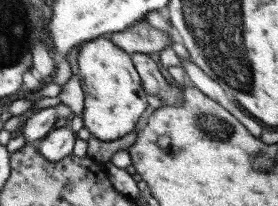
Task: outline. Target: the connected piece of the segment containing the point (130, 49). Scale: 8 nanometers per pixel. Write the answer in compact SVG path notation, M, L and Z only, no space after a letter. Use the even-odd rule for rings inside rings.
M146 20L118 32L118 34L110 34L110 42L114 42L114 46L118 46L120 50L124 50L126 54L152 54L152 52L162 52L168 46L172 48L172 42L176 38L166 34L166 32L158 32L156 28L150 28L150 24Z

